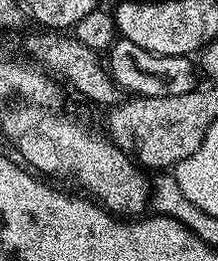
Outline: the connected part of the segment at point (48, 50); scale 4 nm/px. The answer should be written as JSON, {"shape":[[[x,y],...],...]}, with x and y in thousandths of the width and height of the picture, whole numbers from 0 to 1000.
{"shape":[[[188,111],[183,130],[128,130],[110,146],[110,192],[133,207],[142,234],[183,264],[211,272],[257,303],[261,318],[317,330],[353,345],[385,375],[445,391],[472,414],[537,406],[560,387],[560,349],[514,287],[495,280],[482,226],[463,195],[431,184],[394,184],[326,126],[261,123],[248,115]]]}

